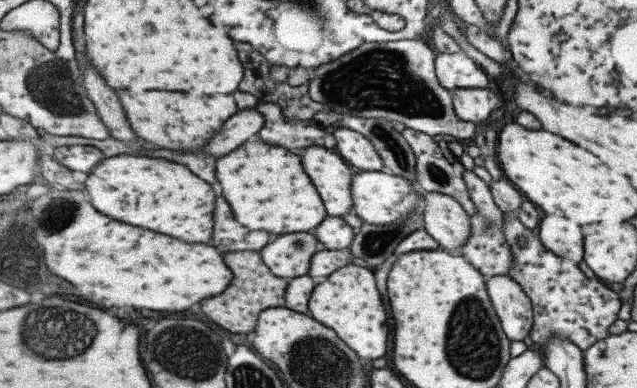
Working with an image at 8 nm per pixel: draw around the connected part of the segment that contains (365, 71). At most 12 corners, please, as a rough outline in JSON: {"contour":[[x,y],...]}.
{"contour":[[428,40],[365,42],[311,70],[342,115],[475,138]]}

